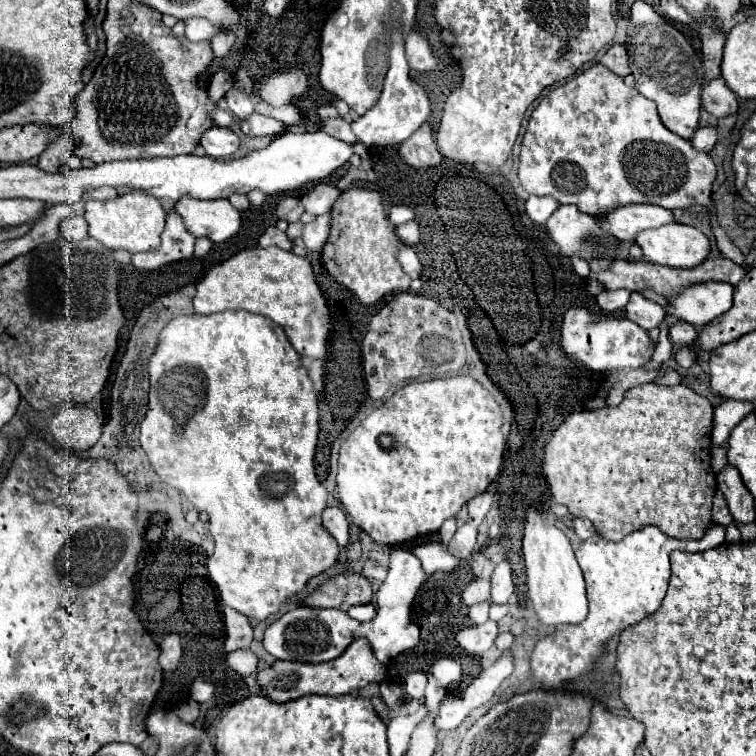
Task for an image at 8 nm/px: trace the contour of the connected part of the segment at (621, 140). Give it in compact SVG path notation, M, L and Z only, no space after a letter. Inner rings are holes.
M601 63L591 65L575 79L555 87L541 99L529 119L519 161L519 179L531 195L551 195L559 203L577 205L577 209L587 215L603 215L627 203L653 203L665 209L703 205L710 214L713 235L721 255L747 269L743 253L737 245L733 245L717 221L717 210L711 201L711 185L715 181L713 159L707 153L693 149L689 139L671 133L659 121L655 101L645 99L635 87L627 87L621 77Z

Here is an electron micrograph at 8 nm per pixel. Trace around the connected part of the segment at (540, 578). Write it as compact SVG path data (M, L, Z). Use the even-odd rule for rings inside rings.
M529 509L525 521L525 537L523 537L523 555L527 567L527 595L533 601L537 617L549 625L577 625L587 617L587 597L585 597L585 581L583 573L573 555L571 543L567 535L549 523L543 513L537 509Z

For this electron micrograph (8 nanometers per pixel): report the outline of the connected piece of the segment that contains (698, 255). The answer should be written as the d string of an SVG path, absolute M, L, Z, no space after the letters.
M677 221L637 233L635 243L643 249L647 261L667 267L689 269L709 255L709 239L693 225Z

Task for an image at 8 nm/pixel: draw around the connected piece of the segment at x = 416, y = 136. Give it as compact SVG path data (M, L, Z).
M429 123L421 125L409 137L409 141L403 141L399 153L415 169L427 169L441 161L441 153L437 151L437 143L433 141L433 131Z

